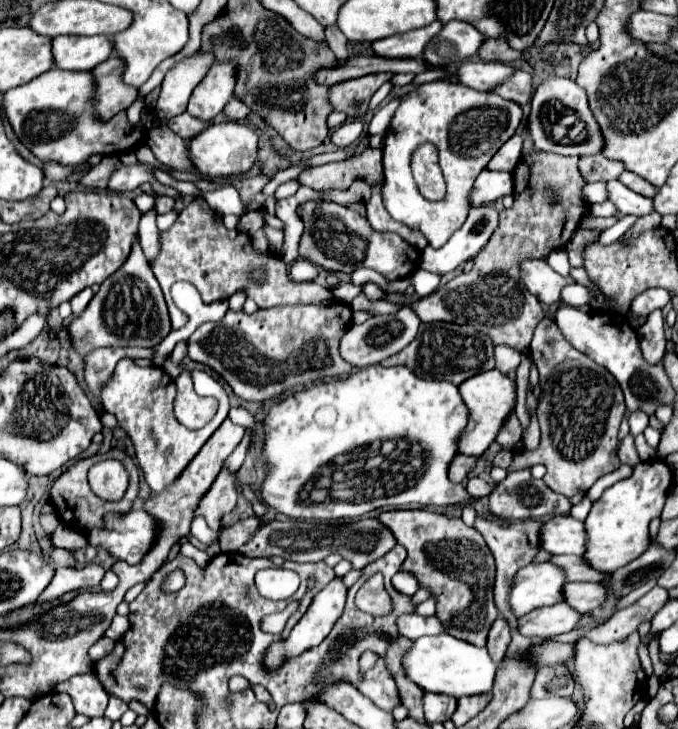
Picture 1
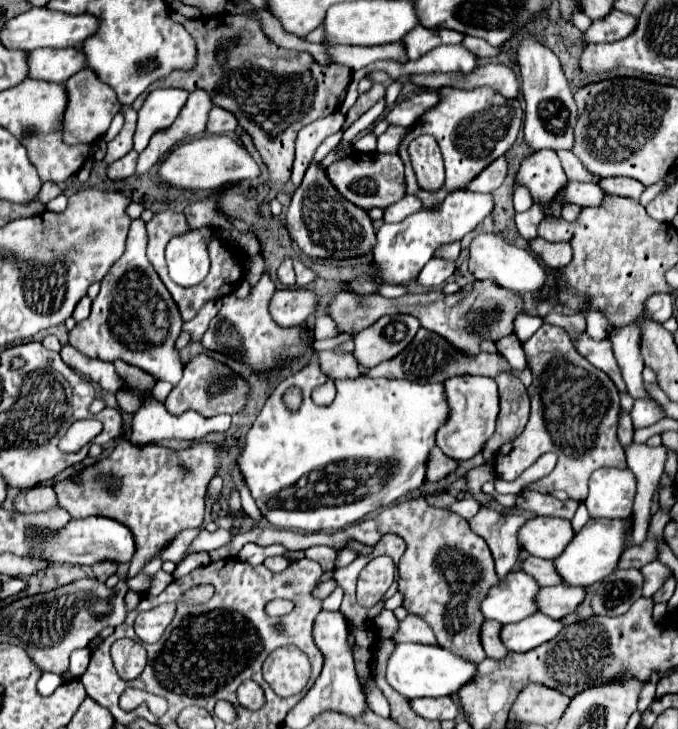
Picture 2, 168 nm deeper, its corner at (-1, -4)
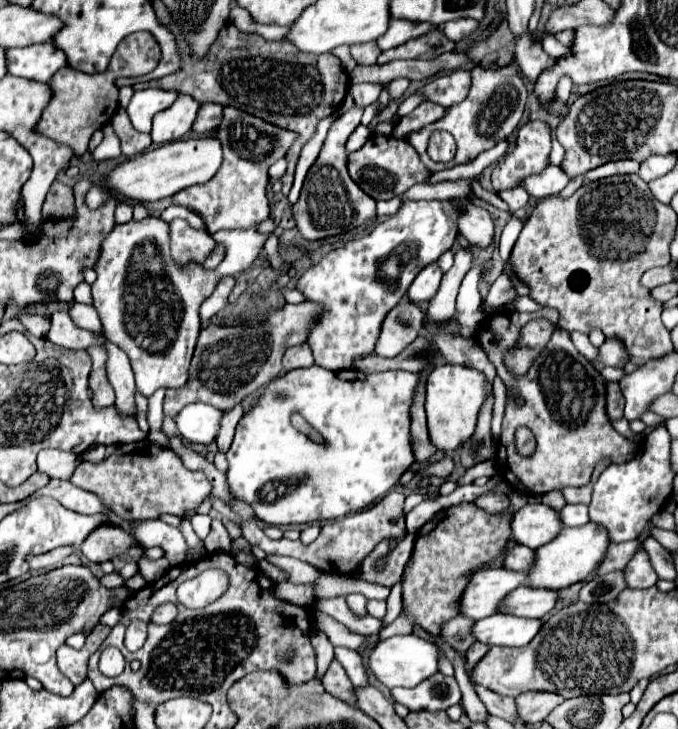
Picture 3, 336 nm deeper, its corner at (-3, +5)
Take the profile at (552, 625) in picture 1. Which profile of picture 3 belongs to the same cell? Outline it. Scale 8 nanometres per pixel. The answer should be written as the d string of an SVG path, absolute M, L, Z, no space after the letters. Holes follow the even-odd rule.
M494 613L486 619L474 621L472 637L488 647L506 645L506 647L522 647L528 645L538 629L542 627L540 619L522 619L514 615Z

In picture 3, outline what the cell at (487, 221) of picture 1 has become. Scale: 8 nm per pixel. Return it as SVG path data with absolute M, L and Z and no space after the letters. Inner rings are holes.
M438 263L426 265L416 279L412 281L410 289L408 289L408 299L412 303L422 303L422 301L430 301L434 299L438 287L440 287L440 279L442 279L442 271L438 267Z

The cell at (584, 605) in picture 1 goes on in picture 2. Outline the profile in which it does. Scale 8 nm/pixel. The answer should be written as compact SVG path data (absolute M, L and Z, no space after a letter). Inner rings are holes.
M548 586L542 588L538 592L538 610L544 612L546 616L560 620L572 612L576 612L576 608L582 604L586 596L586 588L582 586Z

